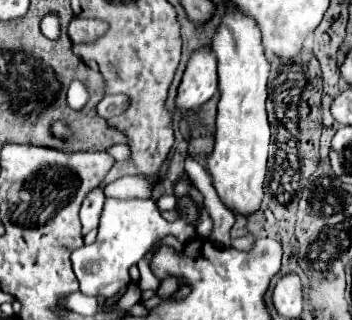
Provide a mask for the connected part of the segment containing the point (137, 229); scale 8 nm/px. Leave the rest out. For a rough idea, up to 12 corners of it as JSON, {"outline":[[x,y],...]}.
{"outline":[[106,199],[96,241],[70,255],[84,295],[108,301],[170,233],[152,199]]}

